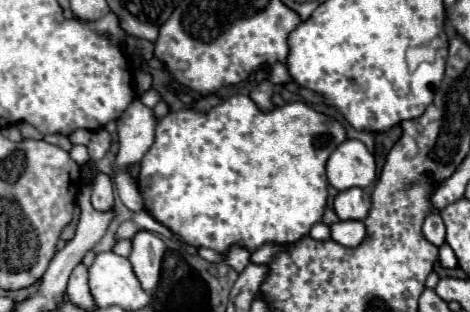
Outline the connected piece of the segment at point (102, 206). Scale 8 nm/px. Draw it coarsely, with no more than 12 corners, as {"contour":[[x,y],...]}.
{"contour":[[100,172],[92,186],[92,206],[114,206],[112,176]]}

